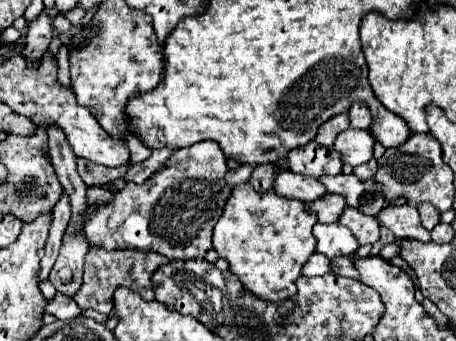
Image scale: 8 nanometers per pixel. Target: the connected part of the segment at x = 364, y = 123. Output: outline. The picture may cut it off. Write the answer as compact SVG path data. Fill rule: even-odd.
M356 101L352 107L350 107L350 125L352 127L358 127L358 129L364 129L364 127L370 127L372 123L372 113L368 109L368 105L364 101Z

